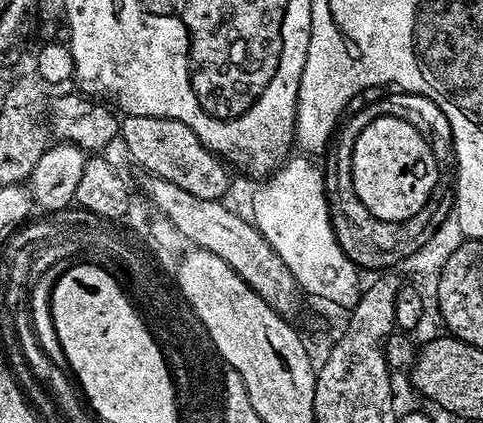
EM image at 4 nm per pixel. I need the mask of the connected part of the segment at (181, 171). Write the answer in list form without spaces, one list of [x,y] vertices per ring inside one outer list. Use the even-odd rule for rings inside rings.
[[[123,114],[120,119],[120,143],[126,146],[127,153],[143,167],[146,175],[172,181],[172,185],[180,185],[180,189],[192,193],[192,197],[221,200],[222,194],[230,187],[231,172],[227,164],[213,155],[196,133],[184,125],[184,121]]]

